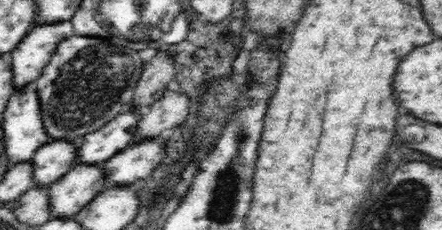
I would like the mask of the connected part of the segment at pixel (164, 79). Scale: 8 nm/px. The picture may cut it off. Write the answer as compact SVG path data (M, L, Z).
M165 49L157 51L157 54L144 63L140 79L136 82L134 98L129 106L143 109L157 102L166 92L168 82L174 80L174 64L169 53Z

